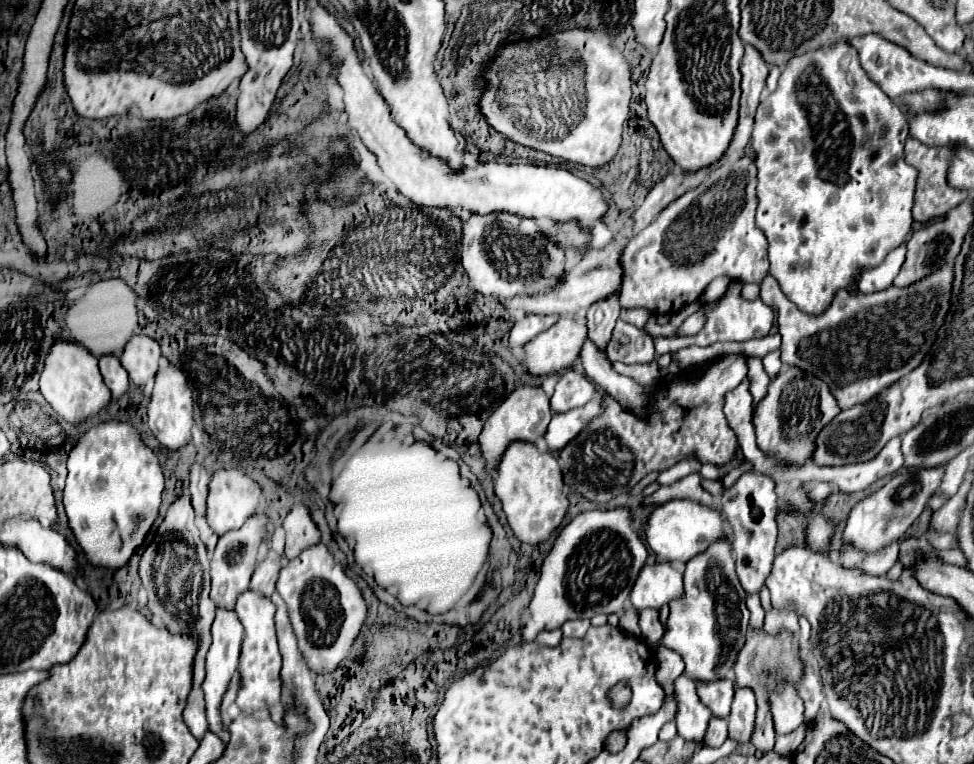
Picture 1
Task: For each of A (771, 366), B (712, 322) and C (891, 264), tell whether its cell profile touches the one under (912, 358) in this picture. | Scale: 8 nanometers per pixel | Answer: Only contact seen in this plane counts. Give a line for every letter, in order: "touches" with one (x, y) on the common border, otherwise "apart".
A: touches (780, 358)
B: touches (771, 308)
C: touches (874, 291)

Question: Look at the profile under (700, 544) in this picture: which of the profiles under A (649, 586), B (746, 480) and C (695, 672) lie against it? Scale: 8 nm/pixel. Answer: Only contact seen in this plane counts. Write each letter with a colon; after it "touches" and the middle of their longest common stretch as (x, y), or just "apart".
A: touches (663, 559)
B: touches (722, 510)
C: touches (707, 547)

